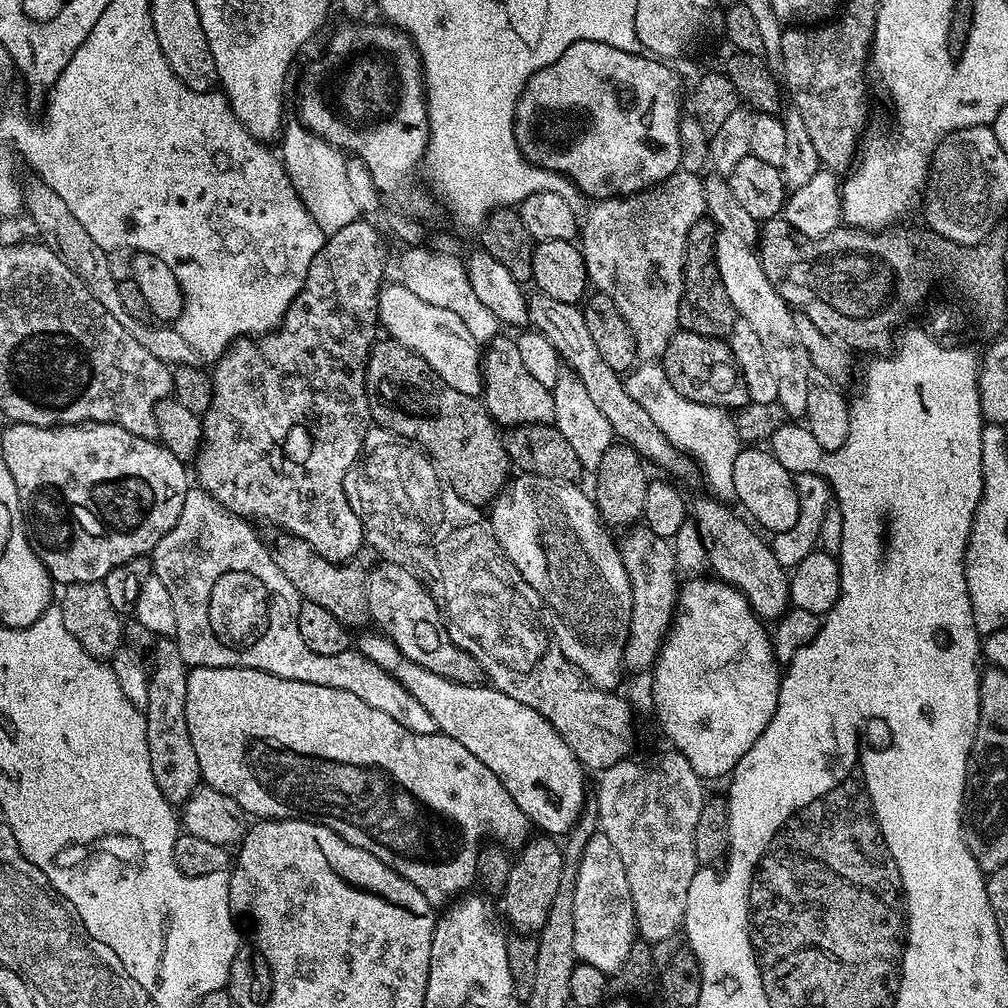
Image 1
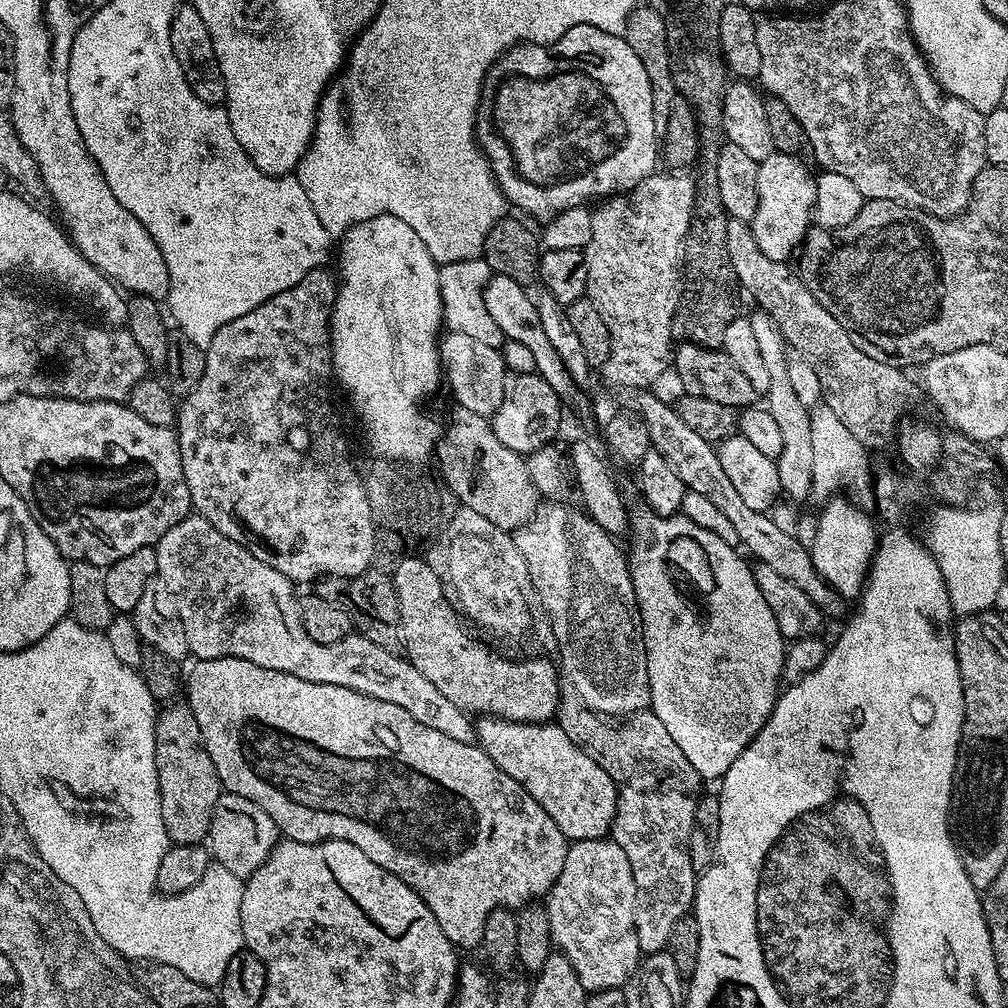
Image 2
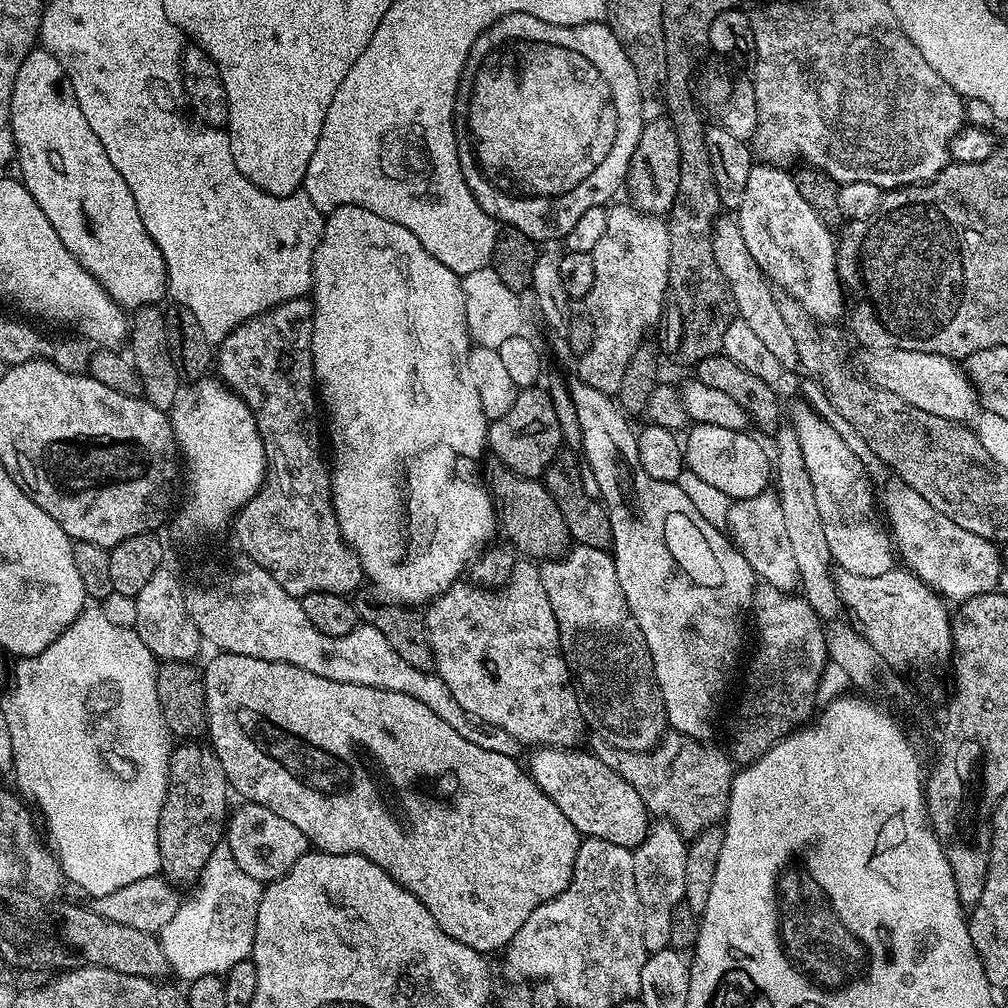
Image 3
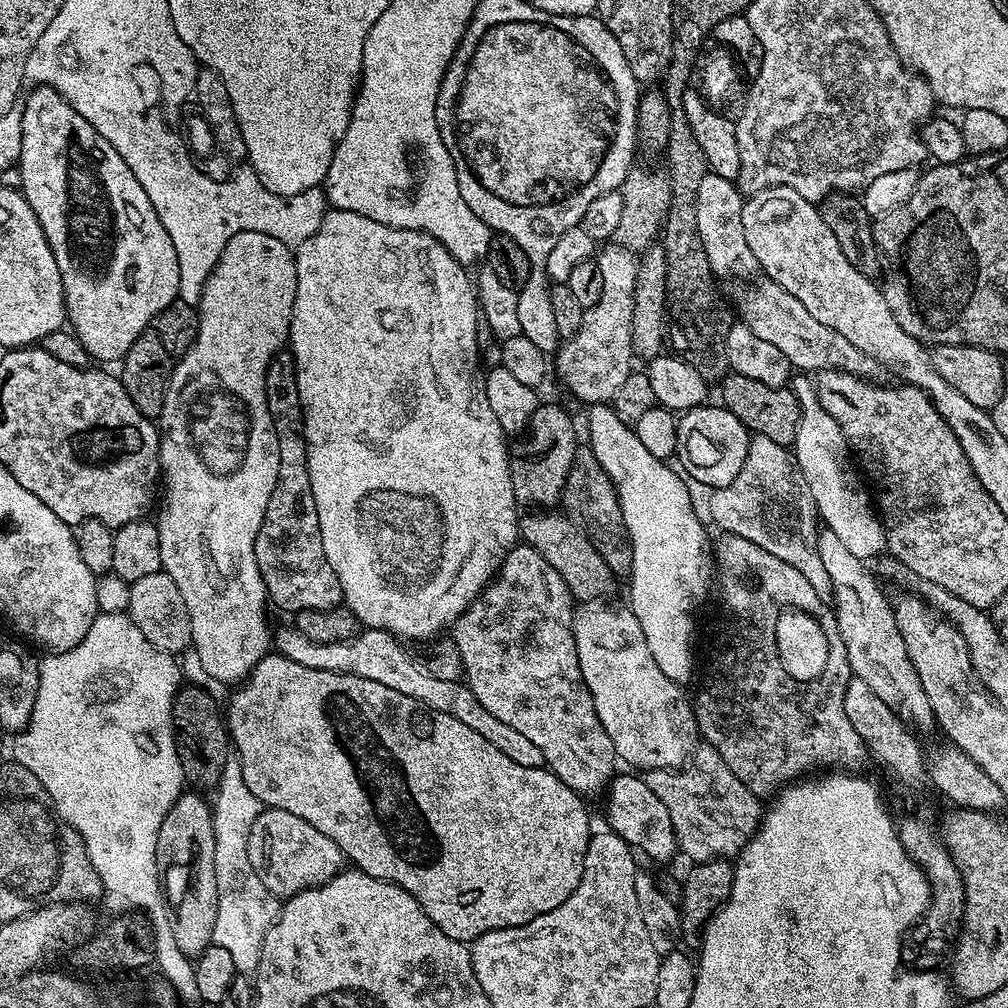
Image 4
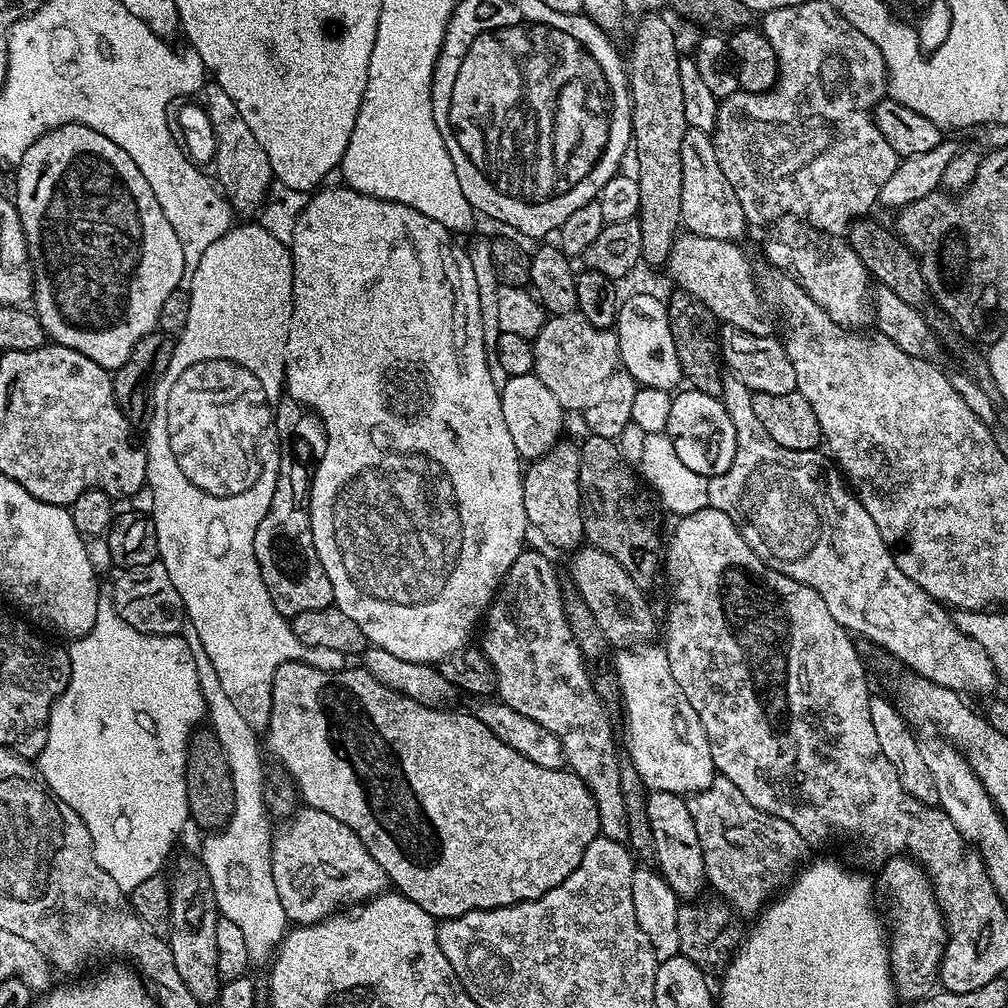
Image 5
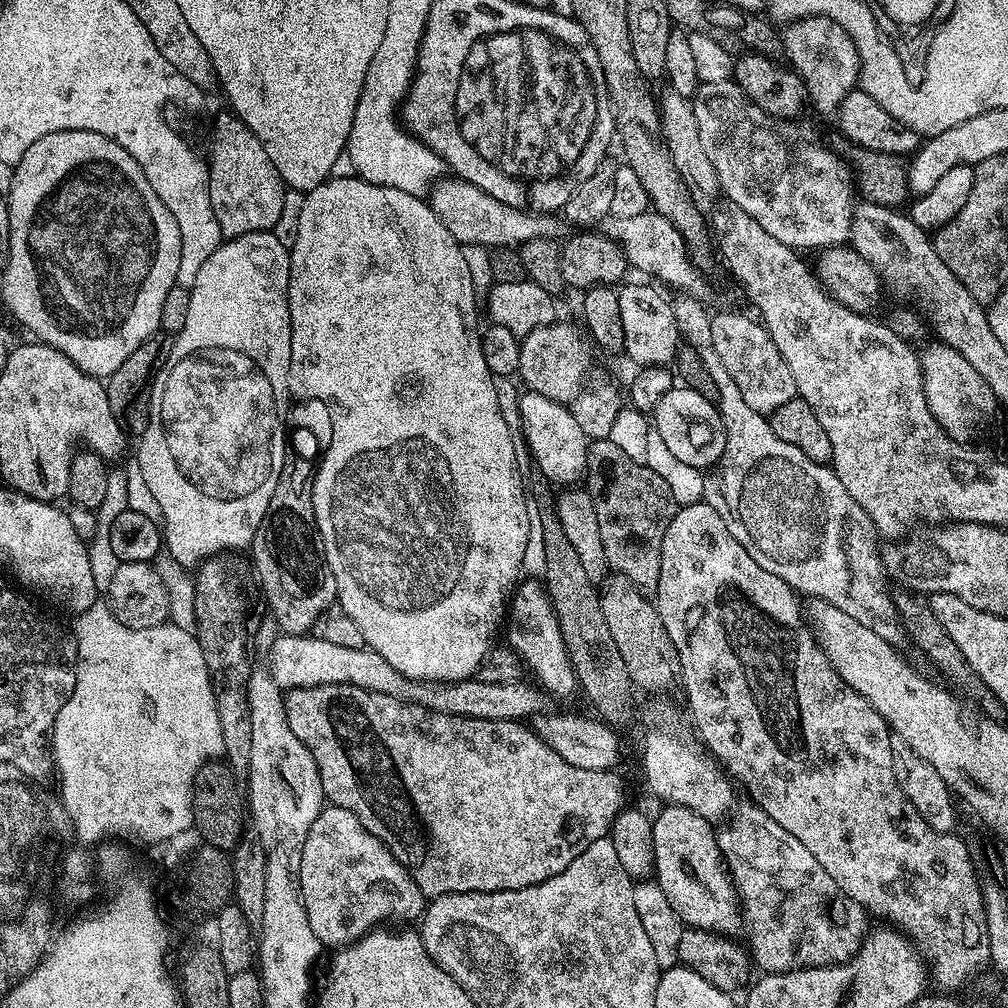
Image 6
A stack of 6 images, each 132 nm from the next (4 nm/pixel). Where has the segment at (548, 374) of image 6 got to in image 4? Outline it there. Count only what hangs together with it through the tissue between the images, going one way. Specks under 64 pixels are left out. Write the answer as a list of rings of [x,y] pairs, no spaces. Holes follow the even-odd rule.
[[[608,246],[598,259],[602,266],[602,298],[584,313],[578,334],[567,337],[554,353],[554,372],[584,403],[584,406],[608,404],[618,394],[618,386],[634,371],[632,355],[632,315],[634,282],[638,282],[640,262],[629,248]]]

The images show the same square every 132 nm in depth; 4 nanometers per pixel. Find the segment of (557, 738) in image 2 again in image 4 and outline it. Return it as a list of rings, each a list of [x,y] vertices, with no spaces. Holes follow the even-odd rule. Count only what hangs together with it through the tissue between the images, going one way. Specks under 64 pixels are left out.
[[[613,775],[612,783],[606,789],[608,796],[607,827],[628,843],[628,847],[637,853],[645,852],[652,860],[668,860],[677,855],[678,845],[674,834],[674,822],[670,822],[670,813],[666,805],[646,786],[639,776]]]

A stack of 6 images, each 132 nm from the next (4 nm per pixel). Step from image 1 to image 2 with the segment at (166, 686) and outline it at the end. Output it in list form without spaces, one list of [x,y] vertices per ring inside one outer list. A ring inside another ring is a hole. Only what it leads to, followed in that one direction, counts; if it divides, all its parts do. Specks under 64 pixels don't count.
[[[165,703],[157,711],[154,730],[162,822],[173,845],[203,845],[208,839],[210,818],[214,814],[218,798],[222,795],[222,789],[218,770],[214,770],[214,762],[210,762],[210,754],[198,730],[198,718],[194,718],[188,703],[176,703]]]

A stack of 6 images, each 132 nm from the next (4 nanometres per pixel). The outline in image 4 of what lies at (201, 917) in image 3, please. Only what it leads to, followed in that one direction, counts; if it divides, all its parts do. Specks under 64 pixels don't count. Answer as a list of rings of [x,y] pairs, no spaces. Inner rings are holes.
[[[239,767],[224,769],[218,785],[220,801],[215,801],[216,845],[214,846],[214,874],[218,882],[218,918],[214,922],[212,943],[222,946],[234,958],[237,973],[252,974],[262,954],[262,942],[268,927],[280,913],[281,901],[262,886],[254,866],[250,866],[248,835],[254,818],[262,811],[262,805],[242,782]]]

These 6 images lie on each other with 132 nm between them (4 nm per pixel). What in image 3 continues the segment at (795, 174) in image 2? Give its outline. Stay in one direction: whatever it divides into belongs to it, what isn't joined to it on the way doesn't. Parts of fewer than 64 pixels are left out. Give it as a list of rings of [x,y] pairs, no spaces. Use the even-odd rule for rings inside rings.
[[[767,162],[753,163],[746,190],[740,199],[738,223],[750,258],[777,289],[794,297],[817,322],[836,320],[846,312],[846,288],[836,271],[834,232],[824,225],[825,217],[798,194],[791,171]]]

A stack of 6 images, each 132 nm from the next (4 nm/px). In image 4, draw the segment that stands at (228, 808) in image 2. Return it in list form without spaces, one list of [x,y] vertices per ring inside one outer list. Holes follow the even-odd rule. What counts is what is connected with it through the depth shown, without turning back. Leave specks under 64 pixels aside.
[[[265,807],[254,818],[248,835],[250,866],[258,874],[262,886],[277,898],[297,896],[302,890],[316,888],[334,878],[345,867],[346,858],[342,850],[326,834],[314,830],[310,822],[298,818],[281,808]]]

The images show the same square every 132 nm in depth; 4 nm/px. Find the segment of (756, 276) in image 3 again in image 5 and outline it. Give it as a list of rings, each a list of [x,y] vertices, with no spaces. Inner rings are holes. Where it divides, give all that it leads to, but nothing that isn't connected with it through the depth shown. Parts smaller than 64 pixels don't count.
[[[688,128],[682,138],[682,225],[689,233],[702,238],[739,241],[746,229],[742,206],[734,186],[726,182],[711,135],[697,128]]]

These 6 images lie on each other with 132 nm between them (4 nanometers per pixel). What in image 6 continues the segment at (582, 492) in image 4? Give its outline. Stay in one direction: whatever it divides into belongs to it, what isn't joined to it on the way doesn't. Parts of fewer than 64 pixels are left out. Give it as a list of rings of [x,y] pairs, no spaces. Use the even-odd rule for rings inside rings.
[[[609,438],[589,443],[586,491],[594,502],[595,512],[598,513],[602,547],[606,550],[611,571],[626,577],[642,595],[652,598],[658,590],[658,574],[662,574],[662,538],[678,505],[666,478],[652,470],[643,459],[635,460],[622,445],[615,444],[614,441],[615,439]]]

